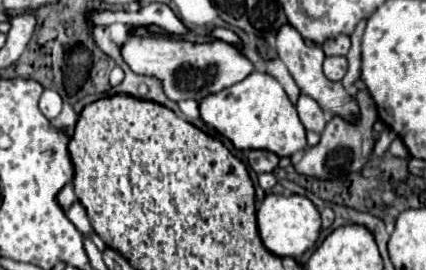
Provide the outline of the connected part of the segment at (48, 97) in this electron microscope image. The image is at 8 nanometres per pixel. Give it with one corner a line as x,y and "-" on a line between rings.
45,89
39,99
39,109
47,119
55,119
61,113
61,97
53,89

